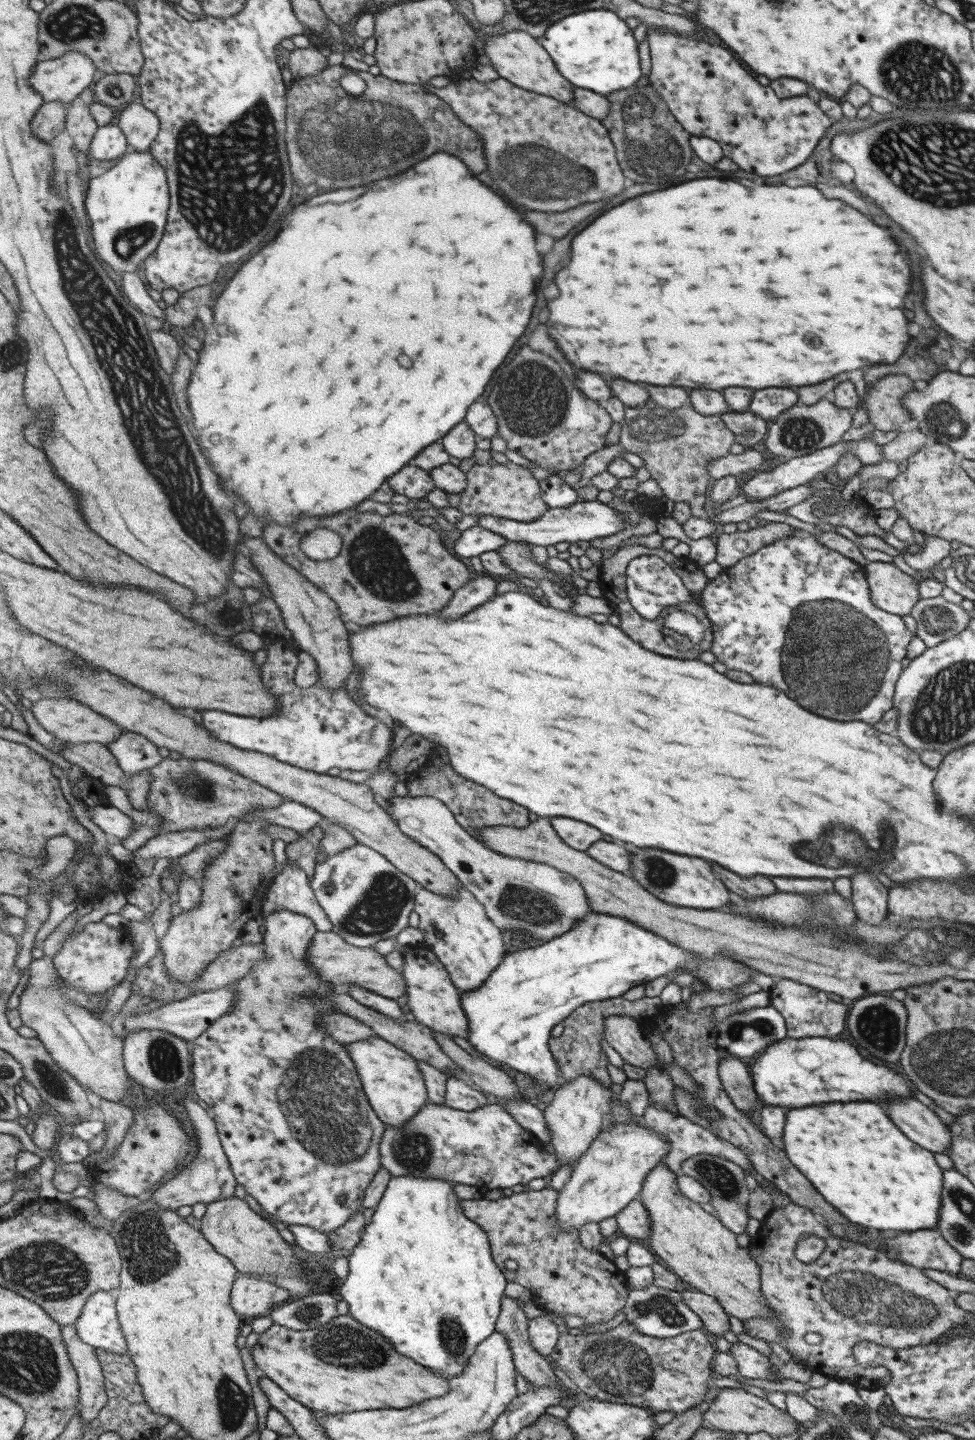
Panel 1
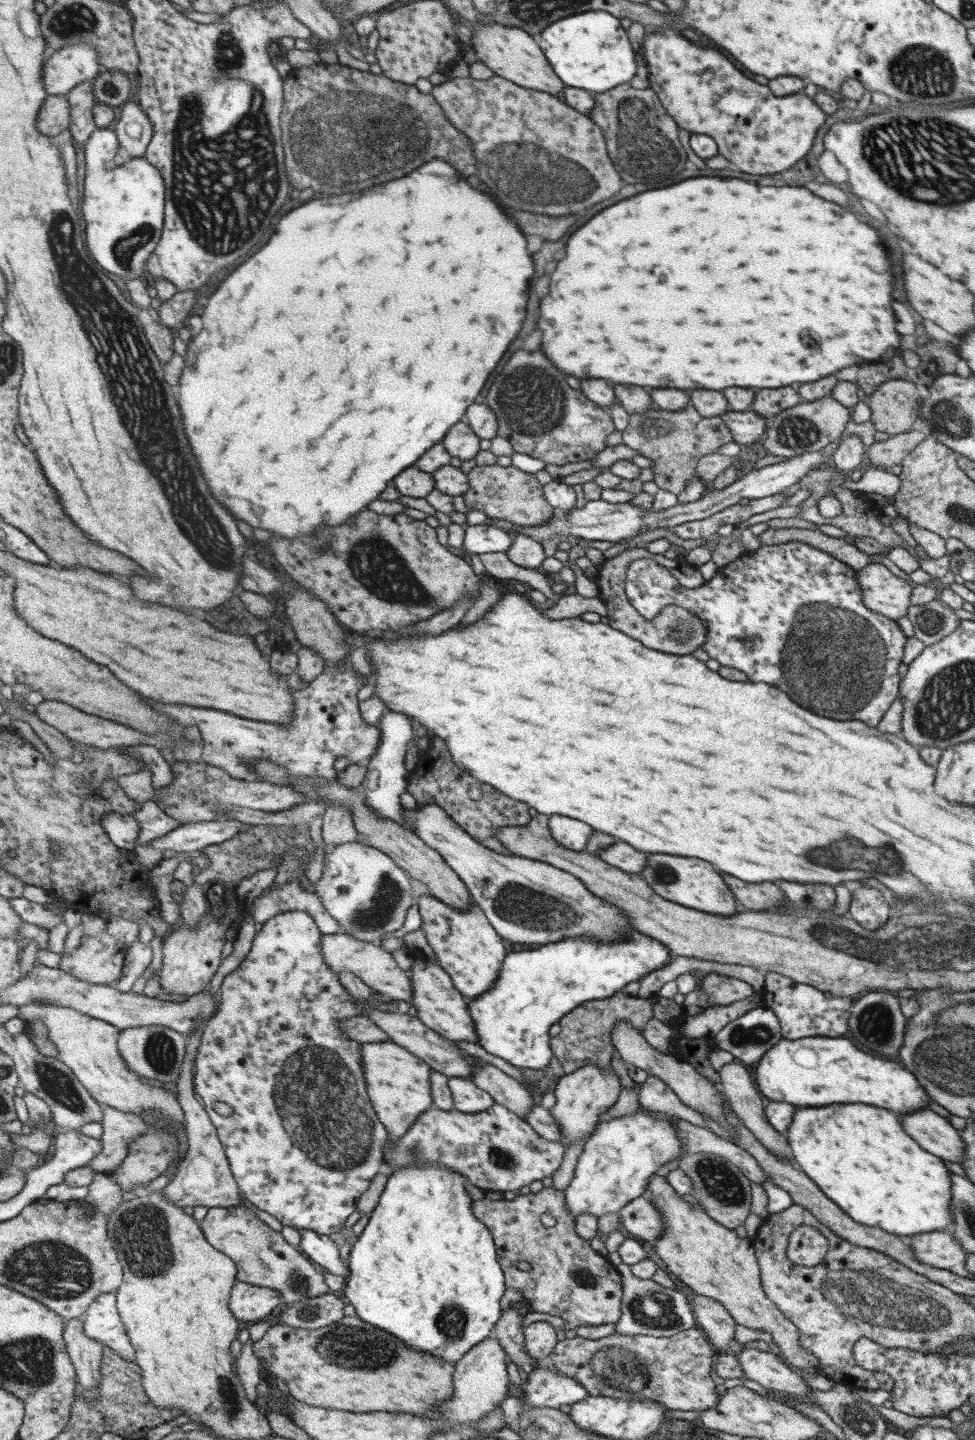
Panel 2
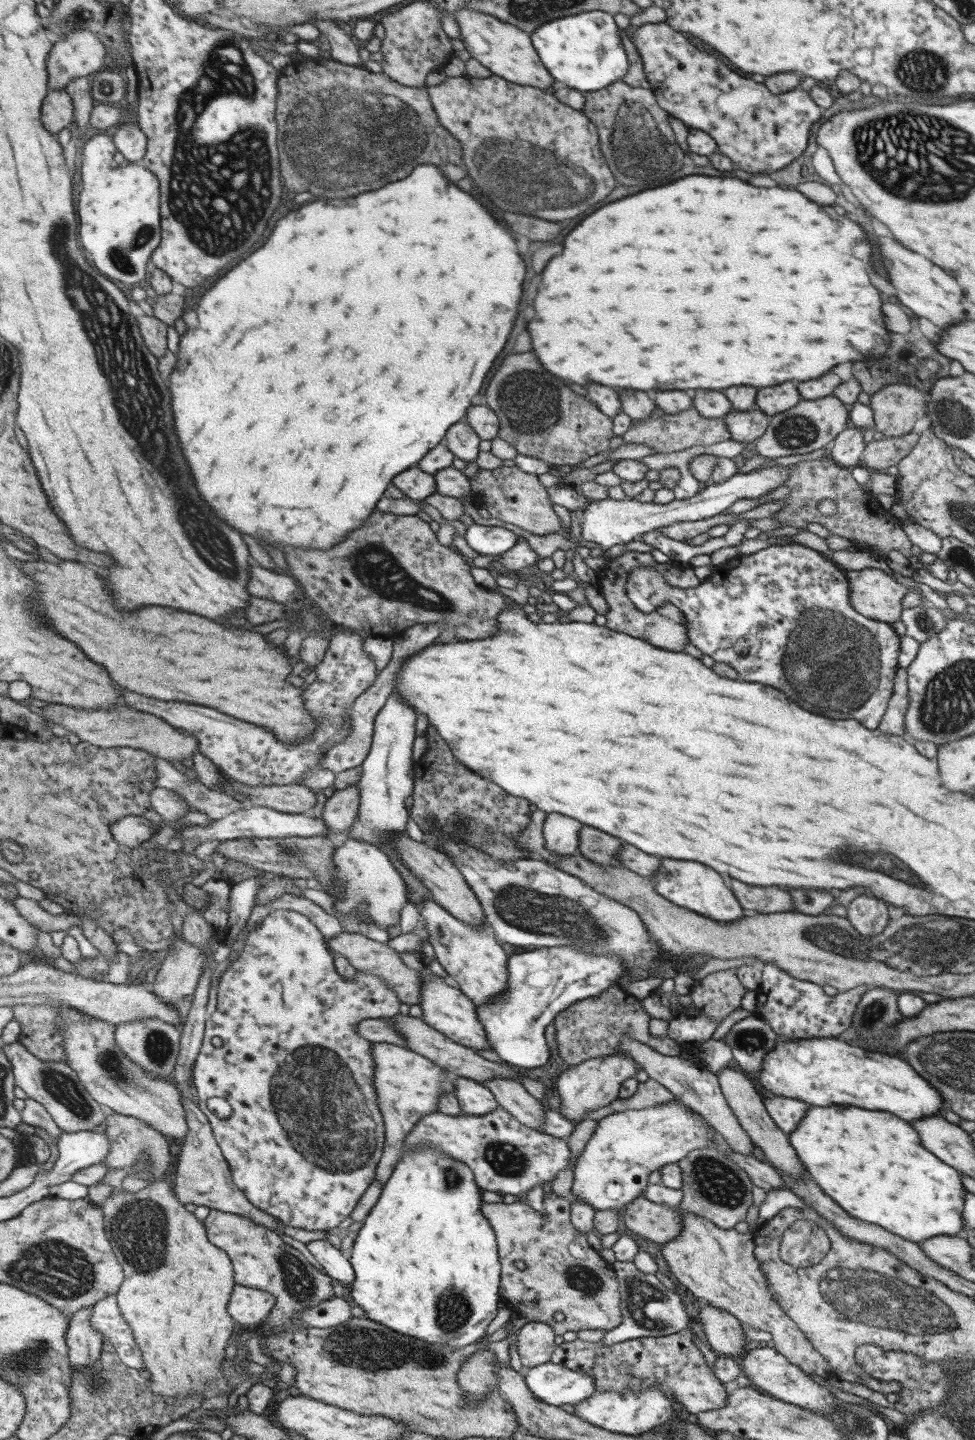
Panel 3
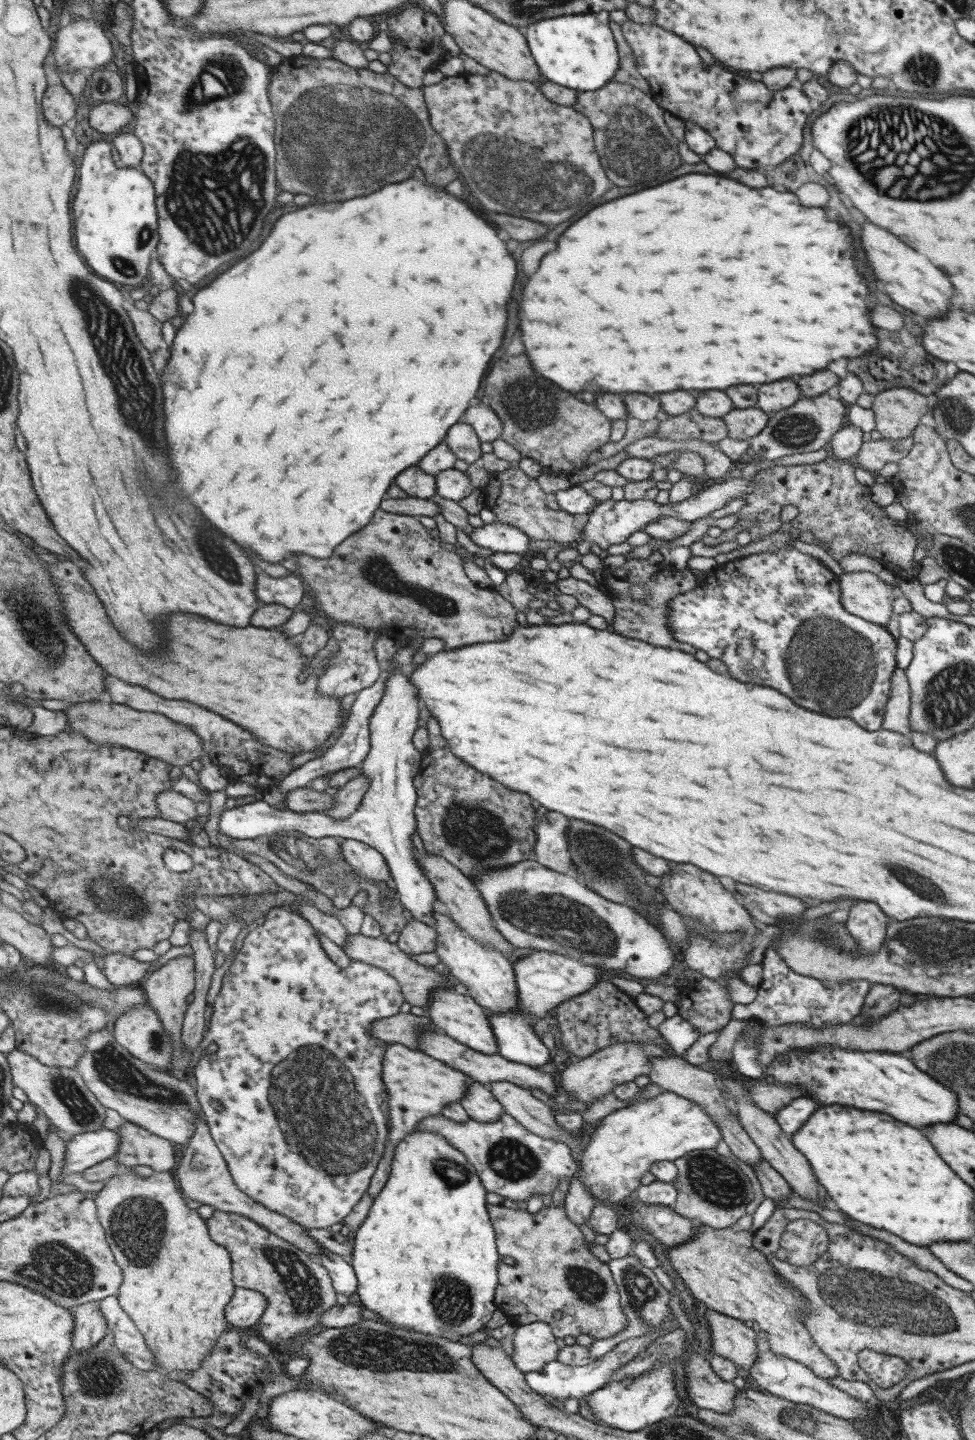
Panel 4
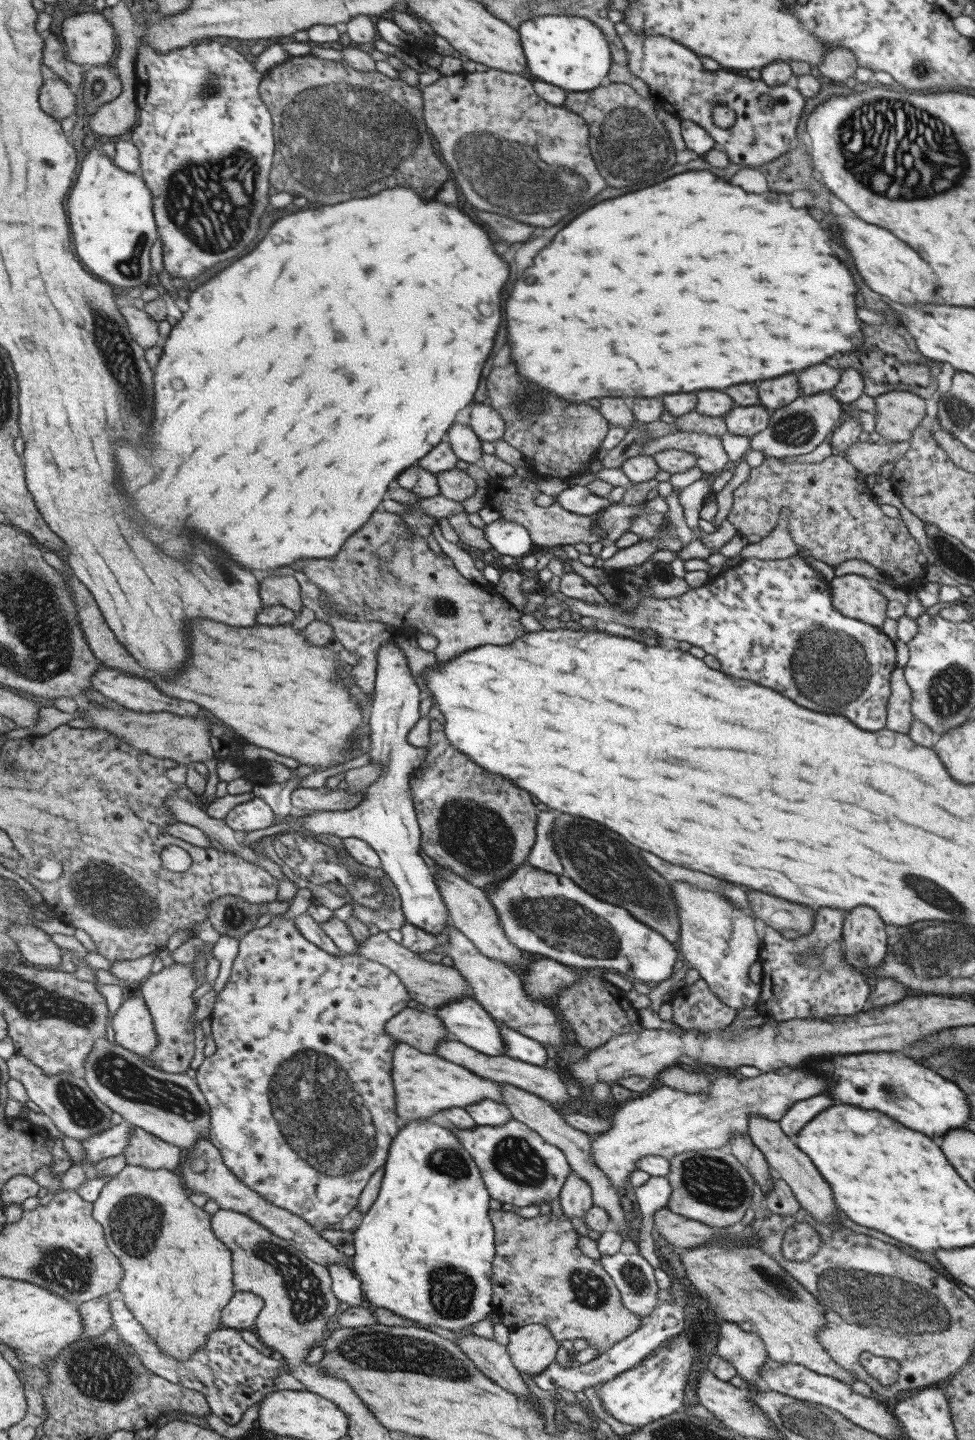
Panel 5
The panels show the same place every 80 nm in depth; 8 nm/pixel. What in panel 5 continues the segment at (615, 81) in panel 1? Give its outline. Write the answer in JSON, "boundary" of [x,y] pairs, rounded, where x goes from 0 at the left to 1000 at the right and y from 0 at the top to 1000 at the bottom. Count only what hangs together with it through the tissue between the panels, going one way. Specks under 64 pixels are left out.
{"boundary":[[[559,10],[531,18],[542,48],[554,56],[581,63],[600,64],[614,60],[629,47],[624,29],[611,17],[593,11]]]}

